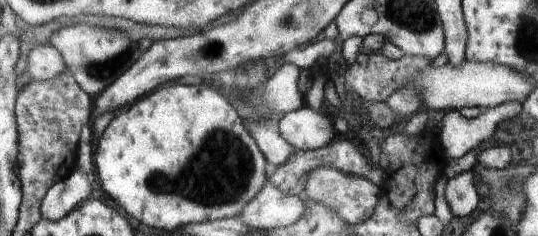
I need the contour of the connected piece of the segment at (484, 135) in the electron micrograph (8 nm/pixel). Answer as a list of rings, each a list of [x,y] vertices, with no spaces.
[[[507,103],[483,109],[475,118],[467,118],[457,110],[445,112],[439,117],[439,140],[443,152],[451,158],[461,158],[470,150],[479,148],[485,140],[491,139],[497,124],[511,120],[520,114],[521,103]]]

